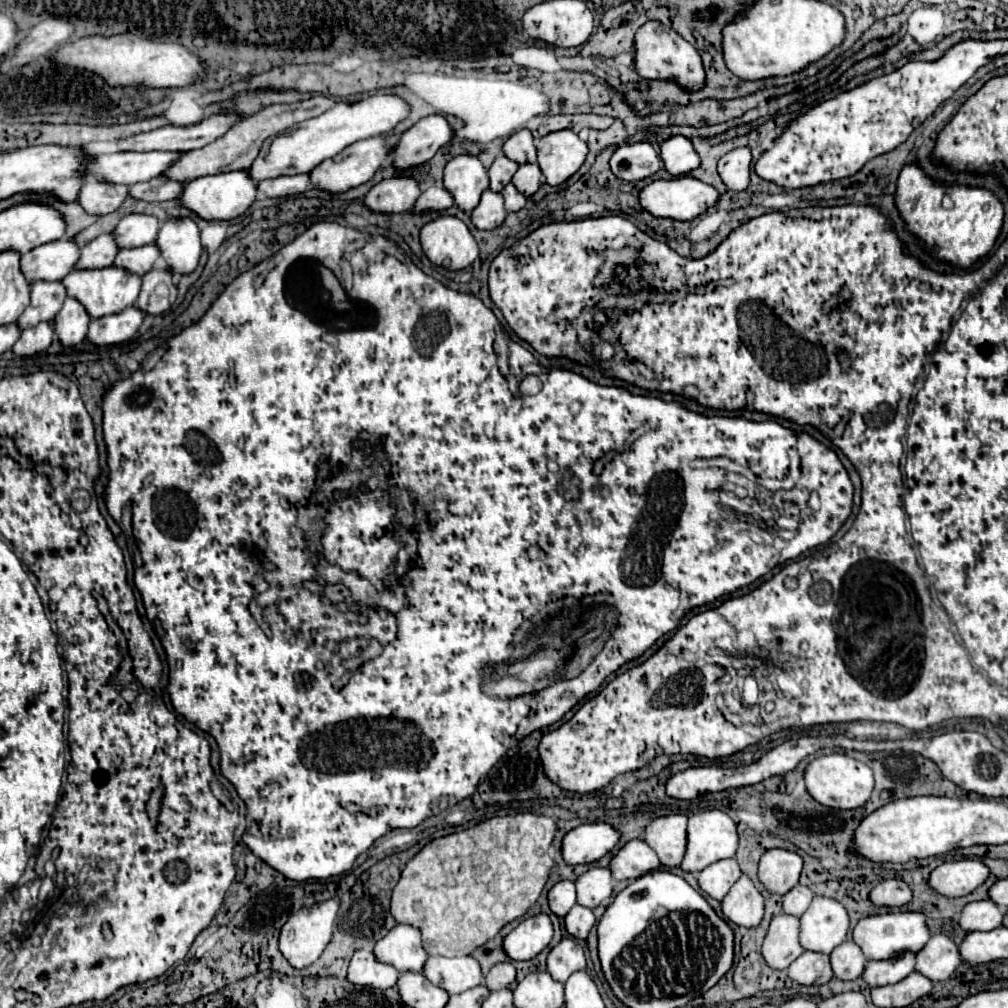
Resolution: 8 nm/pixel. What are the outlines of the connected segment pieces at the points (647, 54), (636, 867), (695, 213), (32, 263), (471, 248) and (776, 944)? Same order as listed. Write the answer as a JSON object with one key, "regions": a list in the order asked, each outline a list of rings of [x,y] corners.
{"regions":[[[[650,20],[636,32],[634,62],[636,62],[638,74],[646,80],[670,80],[670,82],[676,82],[686,92],[698,92],[706,86],[706,72],[702,68],[702,58],[698,50],[674,30],[664,28],[664,24]]],[[[644,840],[626,842],[618,850],[618,854],[610,860],[610,872],[614,880],[640,878],[658,868],[660,868],[660,860]]],[[[680,176],[680,178],[674,178],[674,180],[656,180],[640,192],[640,204],[650,214],[654,214],[658,218],[688,220],[688,222],[698,218],[700,214],[704,214],[708,208],[716,206],[718,200],[720,200],[720,192],[714,186],[704,184],[704,182],[700,182],[692,176]]],[[[54,240],[22,254],[22,272],[26,272],[26,280],[30,280],[30,284],[38,280],[62,280],[74,270],[78,256],[78,244],[70,240]]],[[[440,216],[428,222],[420,232],[420,242],[428,260],[446,270],[462,270],[480,254],[468,226],[456,216]]],[[[788,914],[774,916],[762,944],[762,956],[766,964],[770,964],[770,968],[786,970],[804,952],[804,948],[798,942],[798,934],[800,920],[796,916]]]]}

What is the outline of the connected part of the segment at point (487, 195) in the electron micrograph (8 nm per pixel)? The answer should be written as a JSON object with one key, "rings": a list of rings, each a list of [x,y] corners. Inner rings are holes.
{"rings":[[[486,190],[480,198],[480,204],[472,212],[472,224],[478,230],[494,230],[498,228],[504,218],[506,218],[506,208],[504,208],[504,198],[498,192]]]}

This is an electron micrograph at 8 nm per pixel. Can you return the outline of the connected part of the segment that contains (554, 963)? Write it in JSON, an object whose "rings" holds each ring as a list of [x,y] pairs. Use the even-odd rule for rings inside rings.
{"rings":[[[562,938],[558,946],[554,946],[548,954],[548,972],[554,980],[566,982],[570,974],[584,970],[586,968],[586,956],[584,948],[572,940],[572,938]]]}

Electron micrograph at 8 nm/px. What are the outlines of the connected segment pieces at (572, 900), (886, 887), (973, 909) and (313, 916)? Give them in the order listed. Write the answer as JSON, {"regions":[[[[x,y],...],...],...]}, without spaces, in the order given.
{"regions":[[[[564,880],[564,882],[558,882],[558,884],[554,884],[550,888],[550,892],[548,892],[548,906],[550,906],[550,910],[556,916],[564,918],[574,904],[576,904],[576,888],[574,888],[574,882]]],[[[884,880],[870,892],[874,906],[904,906],[912,900],[912,890],[902,880]]],[[[992,900],[970,902],[962,908],[958,924],[966,932],[974,932],[974,930],[988,932],[1002,924],[1002,910]]],[[[336,898],[318,902],[308,908],[300,908],[296,914],[290,916],[290,920],[280,930],[280,952],[282,956],[294,966],[294,968],[306,968],[312,962],[318,960],[322,950],[328,946],[334,930],[334,918],[338,912],[340,902]]]]}

